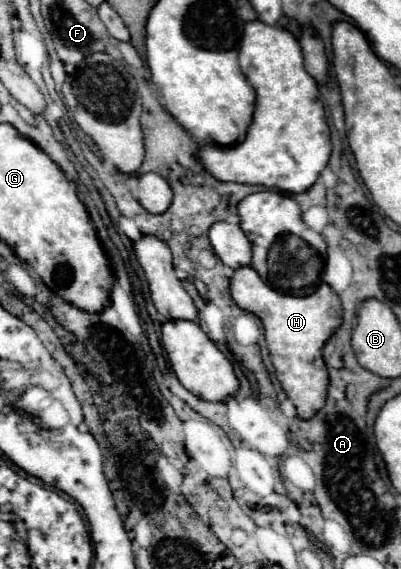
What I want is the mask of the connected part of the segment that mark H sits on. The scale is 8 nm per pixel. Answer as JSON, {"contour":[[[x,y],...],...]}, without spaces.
{"contour":[[[245,265],[239,267],[231,277],[231,295],[241,309],[261,319],[271,363],[277,371],[275,375],[287,397],[295,403],[299,418],[311,419],[315,411],[323,407],[327,395],[329,377],[321,349],[331,337],[333,329],[337,329],[341,323],[343,307],[337,293],[327,283],[321,283],[317,291],[305,297],[285,294],[264,281],[253,267]]]}

